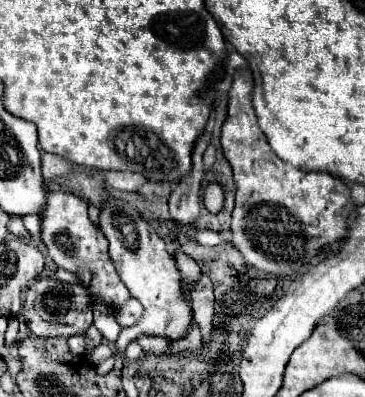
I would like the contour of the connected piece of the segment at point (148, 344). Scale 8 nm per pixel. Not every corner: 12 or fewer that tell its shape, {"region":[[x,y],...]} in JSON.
{"region":[[137,337],[145,353],[165,355],[169,339]]}

